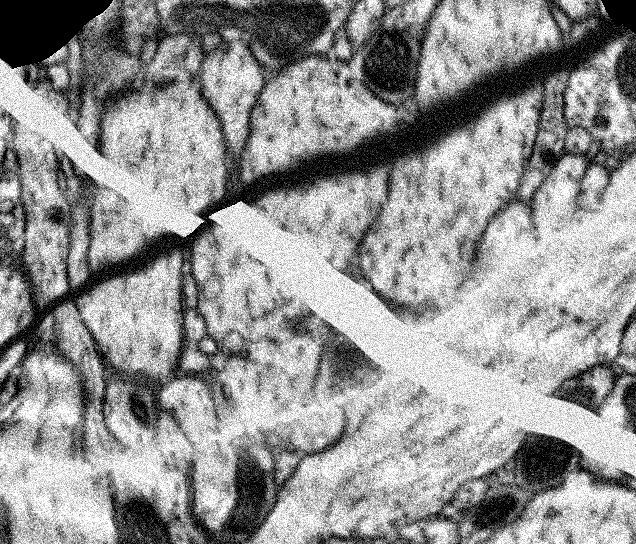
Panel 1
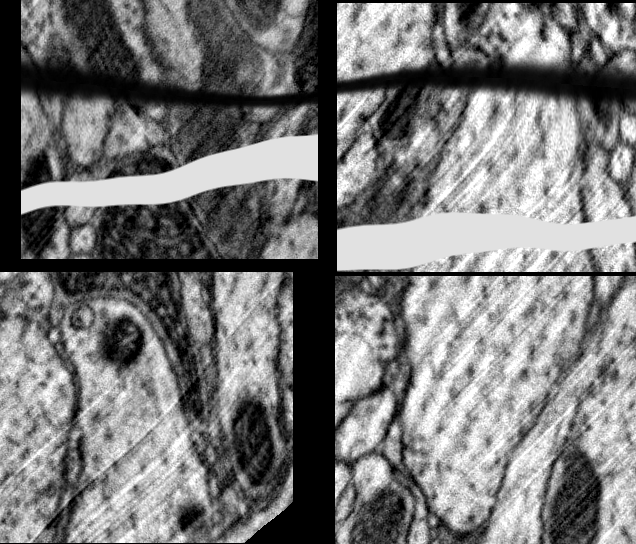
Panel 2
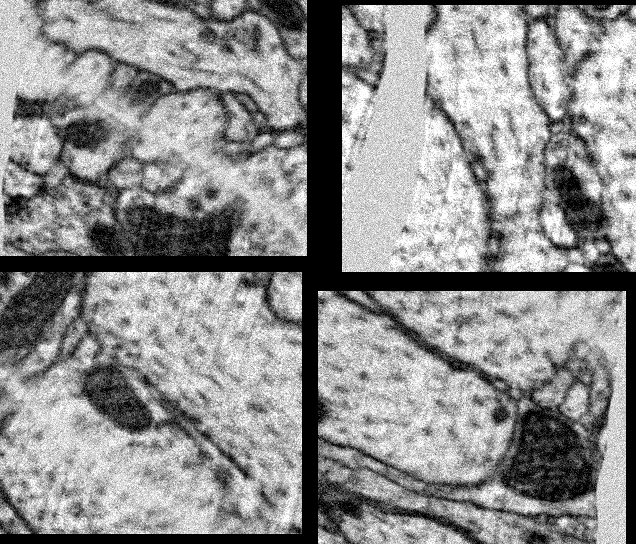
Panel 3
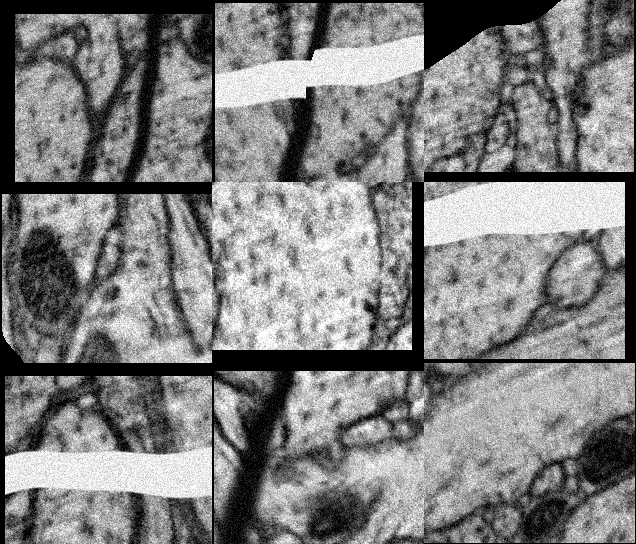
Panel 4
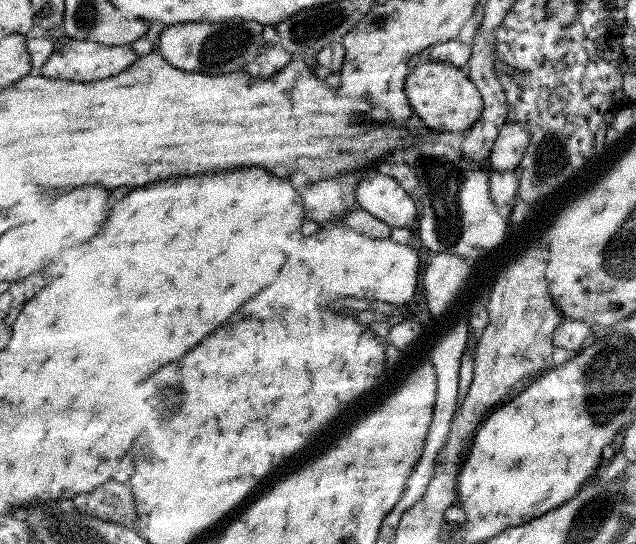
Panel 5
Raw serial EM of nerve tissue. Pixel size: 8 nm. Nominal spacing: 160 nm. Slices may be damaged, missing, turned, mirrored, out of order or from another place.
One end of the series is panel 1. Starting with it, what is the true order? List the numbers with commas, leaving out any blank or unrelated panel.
1, 4, 5, 3, 2

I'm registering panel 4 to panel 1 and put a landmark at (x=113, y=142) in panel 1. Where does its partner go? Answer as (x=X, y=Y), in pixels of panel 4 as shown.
(x=600, y=113)

